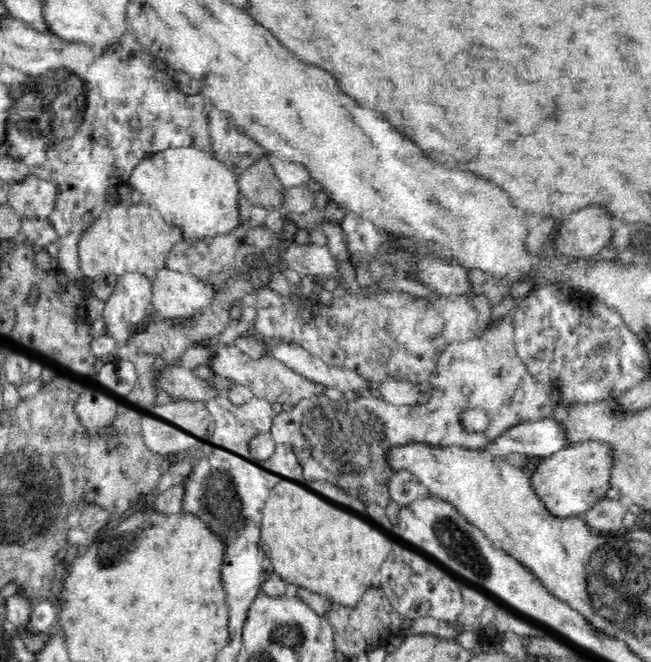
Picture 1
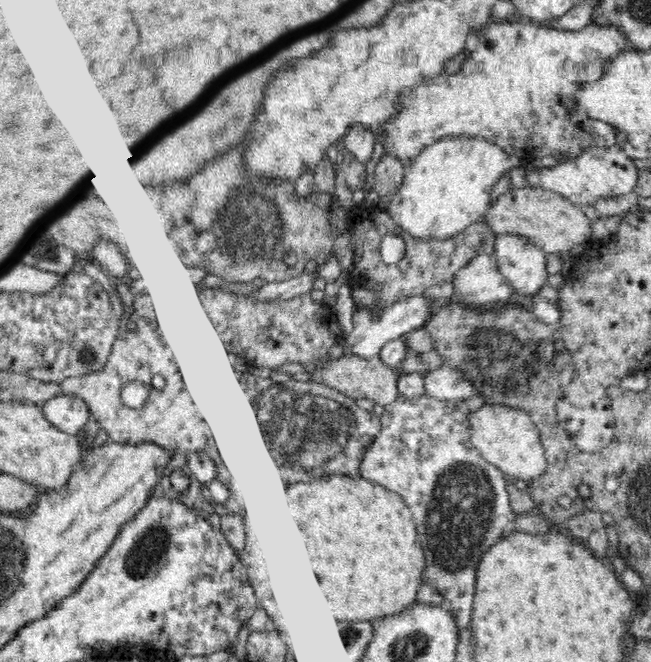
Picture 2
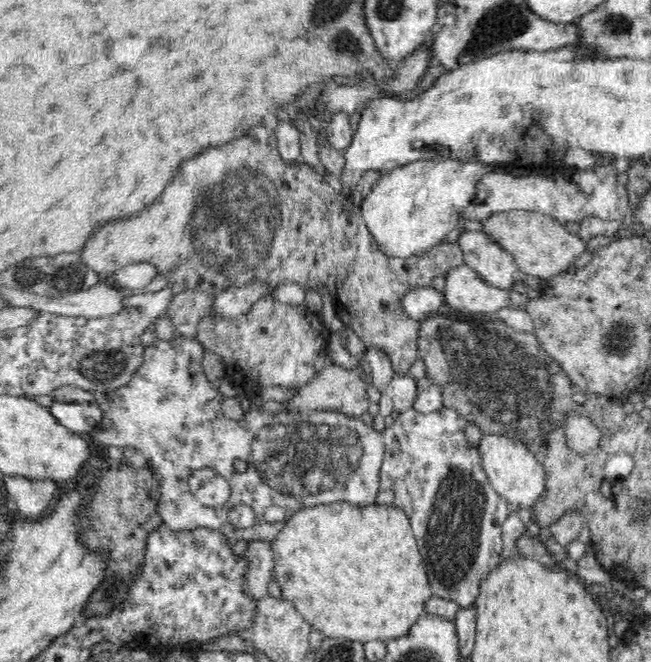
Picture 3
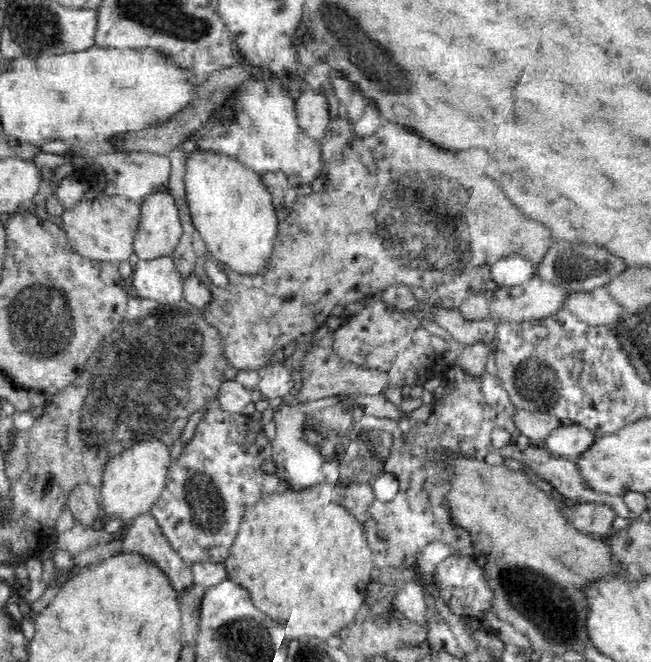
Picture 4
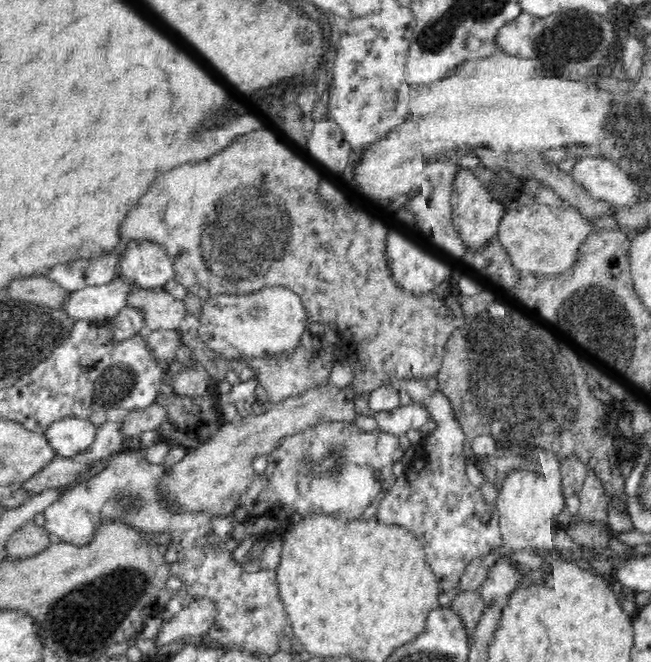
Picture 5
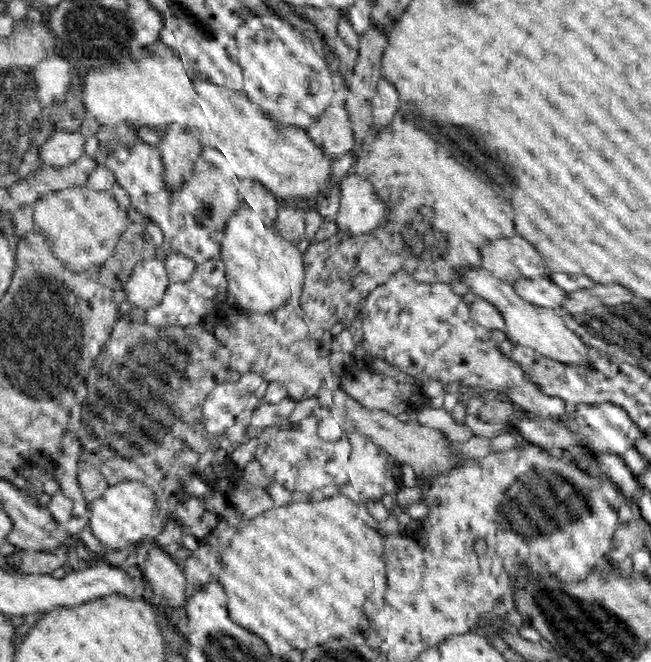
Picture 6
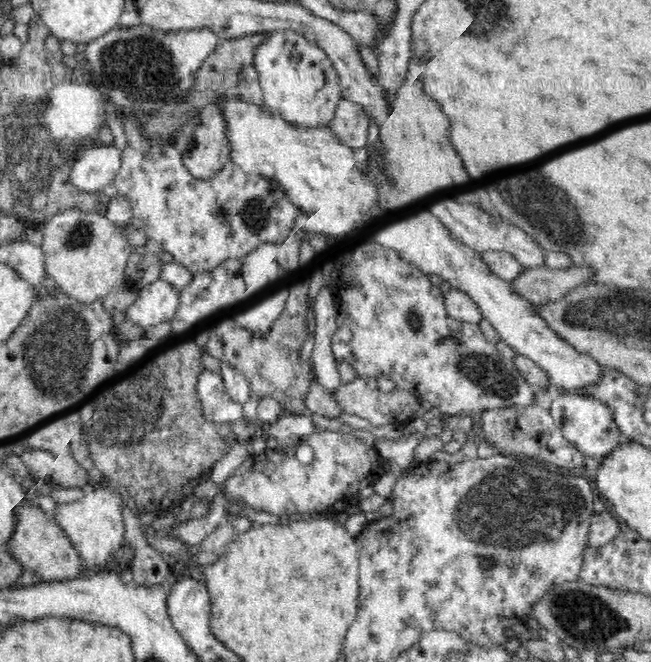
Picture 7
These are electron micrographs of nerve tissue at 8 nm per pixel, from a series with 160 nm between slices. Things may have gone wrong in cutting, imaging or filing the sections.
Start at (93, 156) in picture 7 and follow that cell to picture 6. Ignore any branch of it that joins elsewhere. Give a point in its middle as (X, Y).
(62, 150)

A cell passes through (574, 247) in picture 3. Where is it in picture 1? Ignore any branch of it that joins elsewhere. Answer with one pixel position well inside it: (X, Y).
(131, 237)

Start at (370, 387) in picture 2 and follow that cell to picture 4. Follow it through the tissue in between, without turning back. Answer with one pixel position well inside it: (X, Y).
(325, 375)

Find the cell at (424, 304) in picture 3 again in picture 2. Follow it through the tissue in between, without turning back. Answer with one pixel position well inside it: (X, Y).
(368, 336)

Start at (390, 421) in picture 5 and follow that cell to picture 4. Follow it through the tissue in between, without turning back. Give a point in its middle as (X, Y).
(232, 397)

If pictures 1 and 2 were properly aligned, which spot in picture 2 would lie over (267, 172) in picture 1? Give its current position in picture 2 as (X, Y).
(385, 152)

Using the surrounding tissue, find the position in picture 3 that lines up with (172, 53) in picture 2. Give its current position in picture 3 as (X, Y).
(130, 44)

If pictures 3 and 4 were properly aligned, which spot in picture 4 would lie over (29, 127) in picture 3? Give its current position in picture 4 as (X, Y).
(622, 132)

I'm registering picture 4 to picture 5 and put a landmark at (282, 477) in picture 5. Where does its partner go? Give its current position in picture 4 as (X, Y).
(372, 474)

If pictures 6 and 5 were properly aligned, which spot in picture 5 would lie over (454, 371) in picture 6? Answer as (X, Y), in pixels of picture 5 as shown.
(212, 376)

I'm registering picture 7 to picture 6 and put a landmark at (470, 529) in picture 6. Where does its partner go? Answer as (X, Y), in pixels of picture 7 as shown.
(451, 527)

